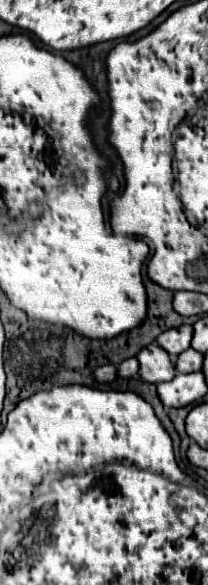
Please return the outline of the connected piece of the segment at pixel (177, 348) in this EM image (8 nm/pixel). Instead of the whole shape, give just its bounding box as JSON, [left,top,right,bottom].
[156,325,192,357]

